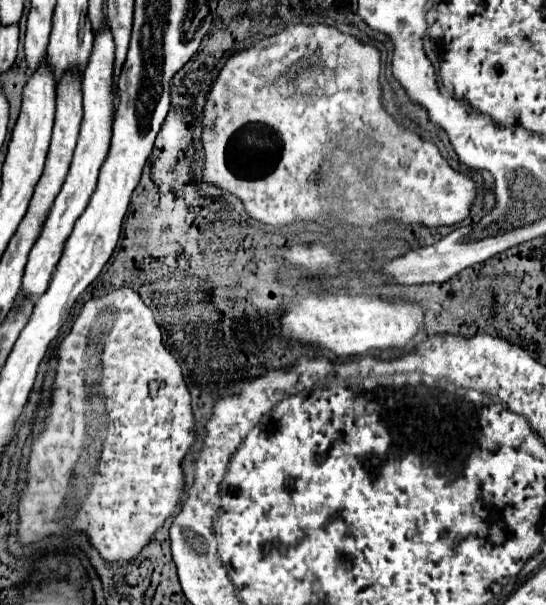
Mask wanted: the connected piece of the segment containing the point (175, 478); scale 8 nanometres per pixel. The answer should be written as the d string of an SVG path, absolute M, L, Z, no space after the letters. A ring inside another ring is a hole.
M128 287L110 291L108 295L100 299L90 299L72 331L64 337L60 345L60 359L58 359L58 371L56 371L56 381L52 385L52 407L50 415L46 417L46 427L44 431L34 439L32 443L32 455L28 463L28 487L22 493L22 499L18 503L18 539L20 543L32 543L40 541L48 535L72 535L76 531L84 531L90 535L92 545L102 553L106 561L118 561L118 559L132 559L140 553L140 549L150 541L152 533L168 519L168 515L174 511L174 507L180 503L180 493L182 493L182 467L180 461L184 459L184 453L194 445L196 435L194 435L194 417L190 409L190 393L186 387L186 381L182 377L182 369L176 363L176 359L170 355L170 351L162 343L162 331L154 323L152 311L142 303L142 299Z

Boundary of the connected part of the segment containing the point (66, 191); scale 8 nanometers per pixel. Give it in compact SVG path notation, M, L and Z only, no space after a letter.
M106 27L102 33L96 35L94 39L94 49L90 55L90 63L86 67L84 79L82 79L82 93L84 93L84 119L80 127L80 139L74 149L72 165L68 171L68 177L62 185L62 191L58 193L50 215L44 223L42 235L38 237L36 245L32 247L32 253L26 263L26 273L22 279L22 295L28 299L38 299L46 293L52 273L62 257L64 243L68 241L76 219L84 213L98 181L98 171L108 155L110 149L110 137L112 137L112 121L114 121L114 111L116 111L116 97L112 95L112 69L114 69L114 41L112 33Z

